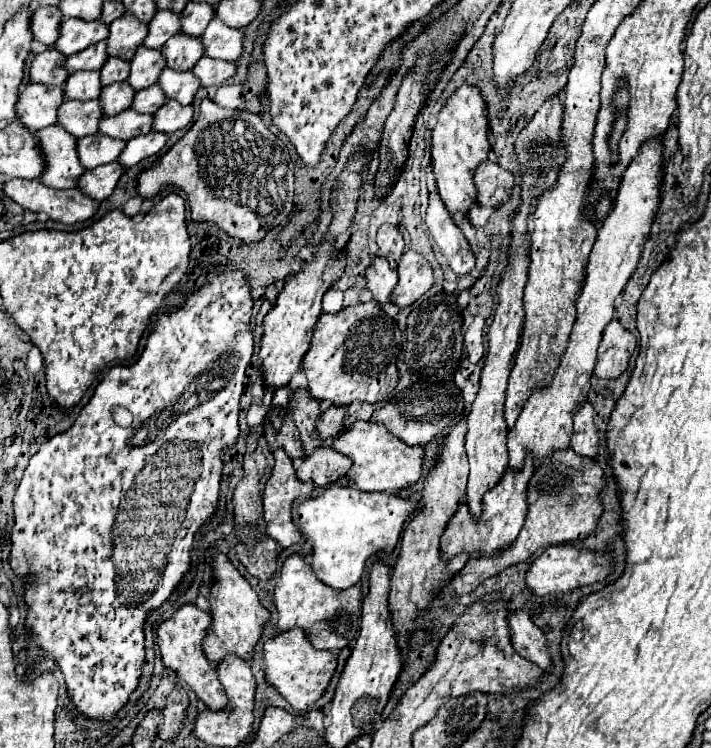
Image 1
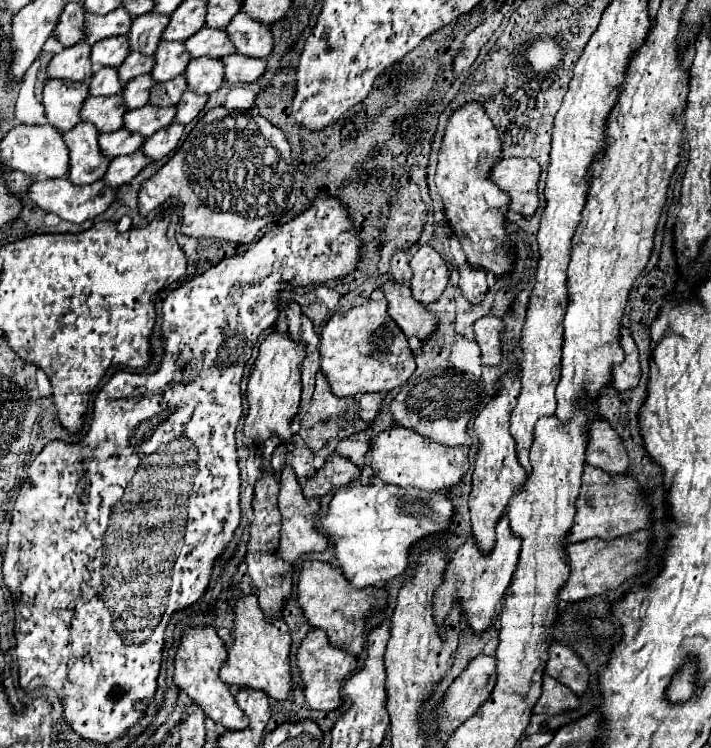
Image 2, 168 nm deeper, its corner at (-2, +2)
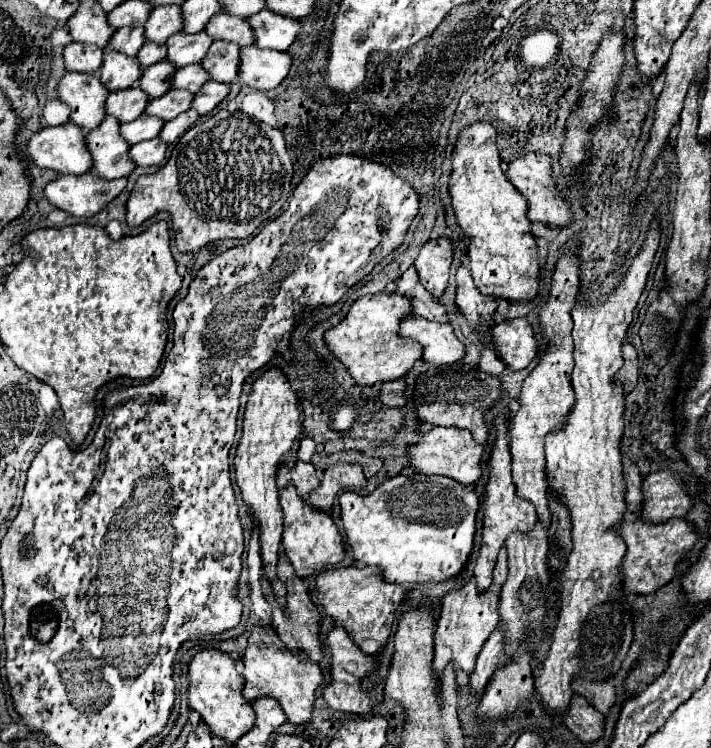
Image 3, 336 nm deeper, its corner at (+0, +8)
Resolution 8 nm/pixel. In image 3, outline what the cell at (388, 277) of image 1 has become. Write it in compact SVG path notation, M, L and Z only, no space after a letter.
M420 316L402 320L400 334L410 336L424 348L424 360L430 364L454 364L466 356L464 344L454 336L450 324L430 322Z

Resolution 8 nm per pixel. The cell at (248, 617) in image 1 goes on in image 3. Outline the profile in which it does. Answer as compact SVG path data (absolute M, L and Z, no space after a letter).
M254 626L252 636L248 638L248 648L242 658L244 664L244 696L248 702L270 696L278 700L292 724L308 724L312 722L312 708L316 700L316 690L324 682L324 676L316 664L302 662L296 654L292 654L276 632L264 630L262 626Z

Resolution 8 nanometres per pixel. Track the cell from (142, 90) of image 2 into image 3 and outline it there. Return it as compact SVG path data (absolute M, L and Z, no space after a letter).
M162 60L158 64L148 66L142 72L140 78L140 88L150 96L150 98L160 98L172 88L172 76L178 68L170 60Z

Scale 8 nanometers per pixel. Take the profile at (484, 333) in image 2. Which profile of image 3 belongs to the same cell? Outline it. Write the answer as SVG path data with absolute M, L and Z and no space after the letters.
M514 318L496 324L492 330L494 344L498 344L498 354L506 368L522 370L538 354L538 340L526 318Z

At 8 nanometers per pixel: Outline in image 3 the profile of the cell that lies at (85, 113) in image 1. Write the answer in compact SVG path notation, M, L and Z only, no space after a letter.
M132 86L126 90L110 92L106 100L106 112L116 116L120 122L132 122L144 114L148 102L150 102L150 96L138 86Z

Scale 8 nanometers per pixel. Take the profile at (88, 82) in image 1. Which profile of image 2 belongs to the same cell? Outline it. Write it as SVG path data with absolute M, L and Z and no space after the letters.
M100 68L96 70L90 80L88 80L88 88L90 94L94 96L112 96L118 94L122 90L122 82L116 78L116 68Z

